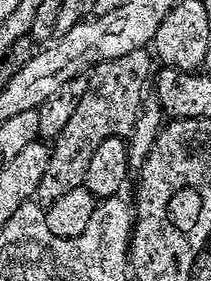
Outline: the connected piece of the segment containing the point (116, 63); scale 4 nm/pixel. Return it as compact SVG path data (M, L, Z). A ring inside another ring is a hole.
M138 48L114 58L104 57L88 71L85 91L77 94L75 112L67 120L63 130L52 139L49 146L47 168L35 198L41 204L52 204L63 196L63 192L78 189L84 183L85 173L89 171L89 161L98 143L110 136L128 135L139 115L137 92L141 86L137 81L145 70L151 54L148 49Z

